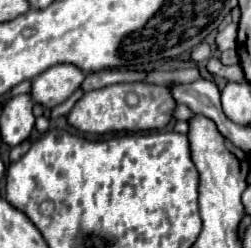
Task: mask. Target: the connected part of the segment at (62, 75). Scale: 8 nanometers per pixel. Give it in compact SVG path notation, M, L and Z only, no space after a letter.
M69 63L55 65L33 81L31 97L45 107L61 105L81 87L83 79L85 73L79 67Z

